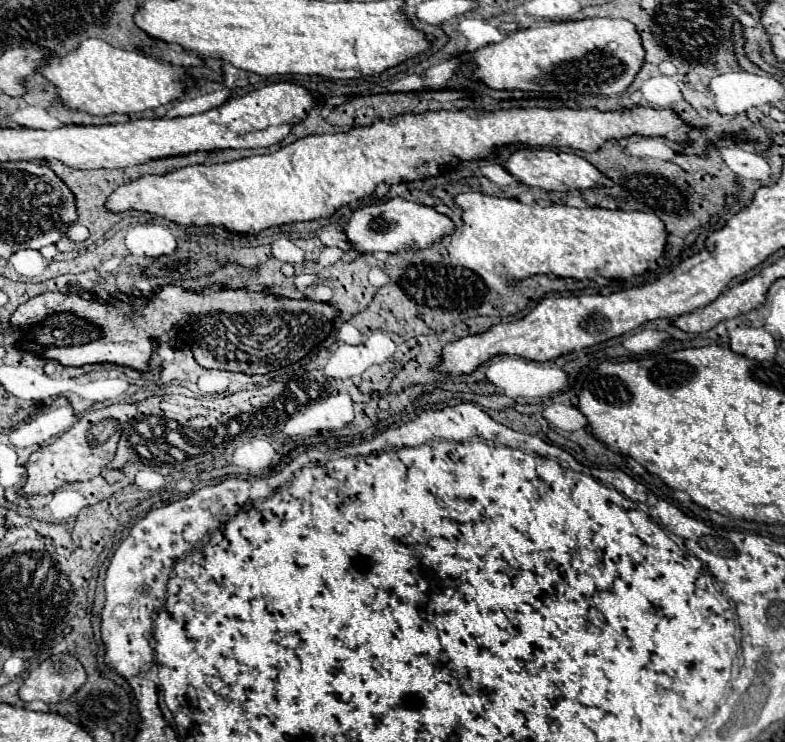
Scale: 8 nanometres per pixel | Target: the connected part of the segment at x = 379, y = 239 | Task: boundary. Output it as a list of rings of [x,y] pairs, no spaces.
[[[393,198],[385,204],[371,204],[363,206],[353,212],[351,220],[347,222],[345,234],[351,246],[359,254],[373,254],[373,252],[395,252],[395,250],[419,250],[427,248],[433,242],[441,240],[443,236],[449,236],[455,230],[453,222],[435,212],[429,206],[407,202],[403,198]]]

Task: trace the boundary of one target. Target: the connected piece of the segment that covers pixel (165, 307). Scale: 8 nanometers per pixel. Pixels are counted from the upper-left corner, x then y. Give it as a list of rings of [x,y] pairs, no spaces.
[[[165,286],[157,294],[147,298],[145,306],[141,306],[139,310],[133,310],[131,304],[117,298],[103,306],[97,300],[47,292],[21,304],[11,316],[11,324],[31,328],[47,314],[61,310],[69,310],[77,316],[87,318],[91,324],[103,330],[103,338],[73,348],[41,348],[35,342],[21,346],[35,350],[39,356],[57,360],[63,366],[113,362],[131,366],[135,370],[147,370],[147,360],[153,352],[153,340],[157,340],[171,344],[173,348],[179,348],[179,344],[183,348],[189,348],[203,368],[235,370],[247,374],[267,374],[301,360],[311,348],[327,338],[333,326],[333,318],[339,314],[329,304],[307,298],[279,298],[267,290],[247,292],[221,288],[209,294],[197,294],[187,292],[179,286]]]

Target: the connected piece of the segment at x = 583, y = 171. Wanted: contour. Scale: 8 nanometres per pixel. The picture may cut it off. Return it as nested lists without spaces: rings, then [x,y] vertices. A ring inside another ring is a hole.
[[[519,148],[515,150],[507,162],[505,170],[513,174],[521,184],[541,190],[555,190],[555,192],[571,192],[571,190],[583,190],[593,188],[599,178],[603,176],[593,164],[589,164],[585,158],[561,150],[547,150],[547,148]]]

